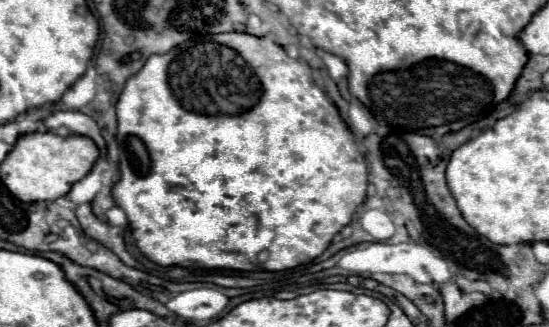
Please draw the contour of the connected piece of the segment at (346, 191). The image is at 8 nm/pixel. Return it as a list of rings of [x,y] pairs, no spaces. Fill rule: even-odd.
[[[220,33],[204,35],[174,47],[168,53],[152,55],[144,67],[132,75],[116,103],[118,115],[118,147],[120,147],[120,179],[112,187],[116,205],[126,213],[130,221],[132,237],[144,257],[150,261],[170,267],[204,267],[204,269],[234,269],[234,271],[284,271],[298,265],[310,263],[320,257],[332,237],[352,221],[354,211],[366,199],[368,169],[364,155],[352,137],[352,131],[342,121],[338,109],[328,95],[314,83],[312,69],[306,61],[292,59],[286,51],[266,37],[254,37],[248,33]],[[260,251],[270,251],[266,261],[258,261]]]

